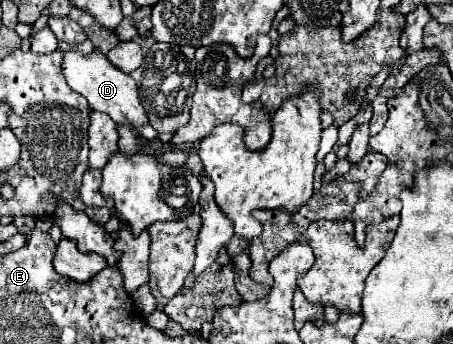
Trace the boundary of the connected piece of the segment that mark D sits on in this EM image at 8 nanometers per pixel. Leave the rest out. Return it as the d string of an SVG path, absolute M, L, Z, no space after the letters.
M77 50L63 52L63 74L67 78L67 84L75 92L79 92L81 96L87 98L91 110L105 112L117 124L129 124L131 128L137 128L137 126L143 126L149 122L147 114L141 106L135 80L129 74L115 68L103 52L99 52L99 50L93 50L91 54L81 54Z

